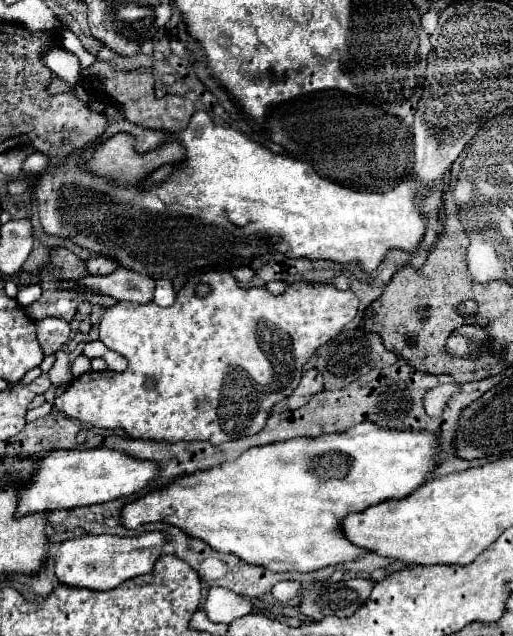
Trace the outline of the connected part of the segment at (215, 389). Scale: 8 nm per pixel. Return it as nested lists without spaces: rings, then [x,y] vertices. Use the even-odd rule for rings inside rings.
[[[206,271],[206,273],[196,273],[196,277],[190,277],[182,289],[176,295],[176,301],[170,307],[158,307],[156,303],[122,303],[118,301],[116,305],[108,307],[100,319],[100,341],[112,349],[118,351],[120,355],[124,355],[128,359],[128,367],[122,373],[112,373],[112,371],[88,371],[80,377],[76,377],[72,381],[72,385],[64,391],[64,395],[54,399],[54,405],[66,413],[72,419],[90,423],[94,427],[100,429],[124,429],[130,437],[134,439],[152,439],[152,441],[168,441],[168,443],[176,443],[176,441],[210,441],[212,445],[220,445],[238,437],[246,437],[246,435],[254,435],[258,431],[262,431],[270,409],[282,401],[284,397],[292,395],[292,391],[296,389],[300,377],[302,377],[302,367],[304,363],[314,355],[314,351],[324,345],[330,337],[334,337],[346,323],[350,323],[356,317],[358,311],[358,297],[348,289],[348,291],[340,291],[336,289],[332,283],[310,283],[310,281],[294,281],[286,287],[286,291],[282,295],[272,295],[266,287],[240,287],[234,277],[228,271]],[[198,283],[208,283],[212,287],[212,293],[206,299],[200,299],[194,295],[194,287]],[[146,377],[154,377],[156,385],[154,387],[144,387],[144,379]]]

